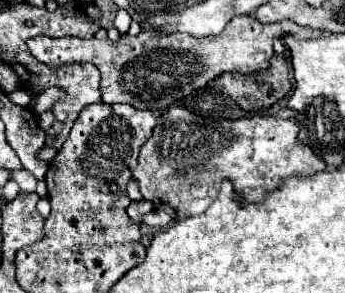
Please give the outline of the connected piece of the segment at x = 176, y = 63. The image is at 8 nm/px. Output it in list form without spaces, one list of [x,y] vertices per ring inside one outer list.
[[[234,16],[234,20],[226,24],[222,34],[206,38],[194,38],[182,32],[162,34],[158,32],[158,28],[148,28],[142,30],[138,36],[130,36],[128,32],[120,34],[118,40],[36,36],[30,38],[26,44],[32,56],[36,56],[40,62],[48,66],[72,64],[82,60],[96,64],[102,74],[100,90],[102,102],[106,104],[120,102],[142,110],[164,112],[166,108],[186,98],[194,90],[206,86],[206,82],[218,78],[224,72],[252,74],[266,70],[272,58],[272,42],[294,30],[294,22],[262,24],[254,16]]]

